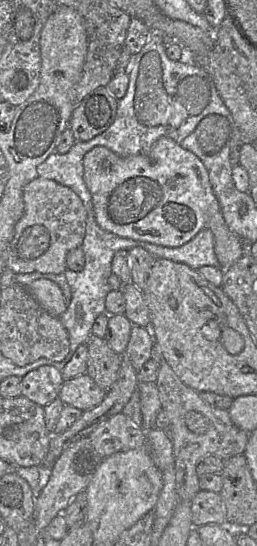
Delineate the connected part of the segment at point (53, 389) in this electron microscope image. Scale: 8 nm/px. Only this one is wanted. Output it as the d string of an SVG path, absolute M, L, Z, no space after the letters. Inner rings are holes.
M43 365L21 378L21 395L44 407L58 398L64 381L61 371Z

